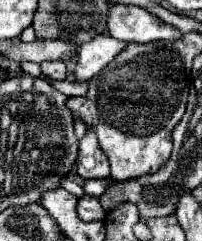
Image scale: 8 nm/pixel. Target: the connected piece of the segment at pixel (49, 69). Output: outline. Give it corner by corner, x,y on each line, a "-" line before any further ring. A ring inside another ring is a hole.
43,61
41,71
43,71
43,75
47,75
51,79
65,79
67,77
67,67
63,61

